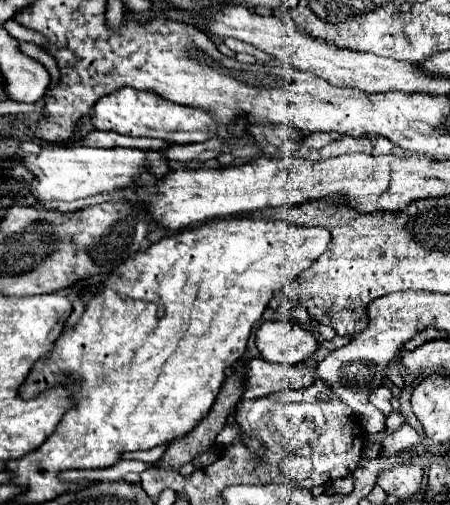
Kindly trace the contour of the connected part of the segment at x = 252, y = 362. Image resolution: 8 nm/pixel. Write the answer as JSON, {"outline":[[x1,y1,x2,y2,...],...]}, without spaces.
{"outline":[[324,341,320,343,316,355,292,367,268,363,264,359,246,359,248,389,244,391,244,397,258,399,258,397,266,397,276,391,302,389,302,387,312,385,316,381,316,363,334,349,336,349,334,341]]}

